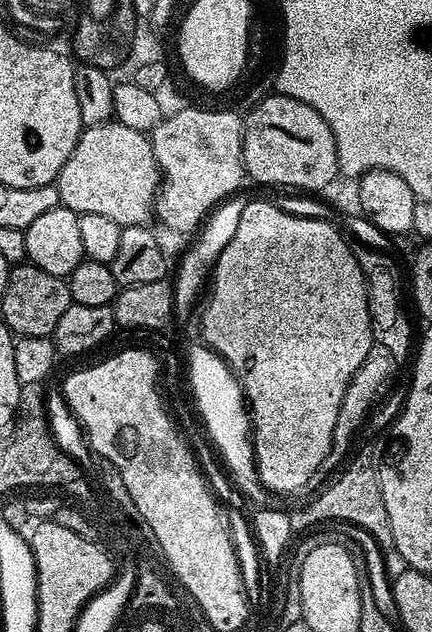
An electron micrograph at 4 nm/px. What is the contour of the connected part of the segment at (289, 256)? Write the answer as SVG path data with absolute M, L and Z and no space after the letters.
M249 200L245 204L245 212L241 212L241 220L237 224L237 232L231 234L229 244L225 244L221 256L215 262L213 277L209 282L209 290L211 286L211 299L206 299L205 302L207 306L207 338L211 338L211 342L215 342L215 346L219 346L219 350L223 350L223 354L227 354L227 358L231 358L231 362L235 362L235 370L239 370L239 374L243 374L243 382L247 382L247 394L251 394L251 402L255 402L255 426L259 426L259 466L263 466L263 478L267 478L267 482L271 482L271 486L279 486L280 496L291 496L291 486L306 487L311 482L313 472L317 472L321 460L325 460L325 456L329 452L331 441L333 440L333 428L337 424L337 412L341 408L341 400L345 396L347 381L351 379L353 372L357 372L357 368L361 368L361 360L365 360L365 356L373 344L371 317L369 316L369 304L367 303L367 281L355 259L352 243L347 243L343 239L342 232L337 227L330 226L330 224L330 221L321 218L299 218L297 215L287 214L275 202L255 202L255 200Z

